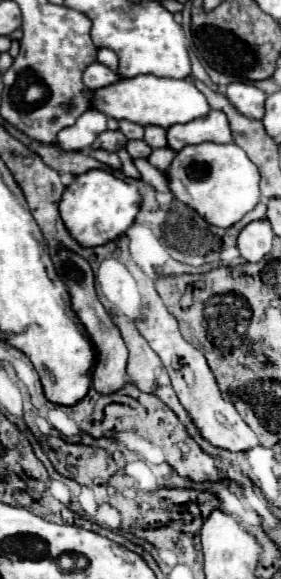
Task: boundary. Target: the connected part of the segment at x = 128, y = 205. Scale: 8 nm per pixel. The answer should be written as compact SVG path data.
M94 169L94 171L78 175L66 187L58 209L60 209L60 217L68 233L72 233L78 245L98 247L126 233L126 229L134 223L134 217L140 209L138 205L140 205L138 189L130 187L126 181L116 177L112 171Z

